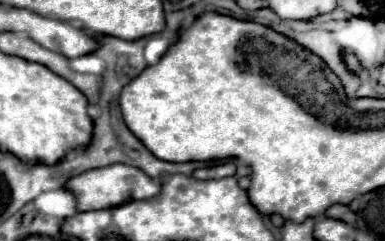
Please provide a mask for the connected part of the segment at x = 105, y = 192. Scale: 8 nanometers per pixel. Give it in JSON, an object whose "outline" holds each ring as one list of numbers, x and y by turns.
{"outline":[[111,164,105,168,97,168,97,170,89,170,83,172,71,180,65,182,65,188,69,188,71,192,77,194,77,208,81,212,91,212,91,210,109,210,115,206,123,206,131,200,153,200,161,194,161,184,153,178,149,178,143,170,135,168,135,166,127,166,127,164]]}

